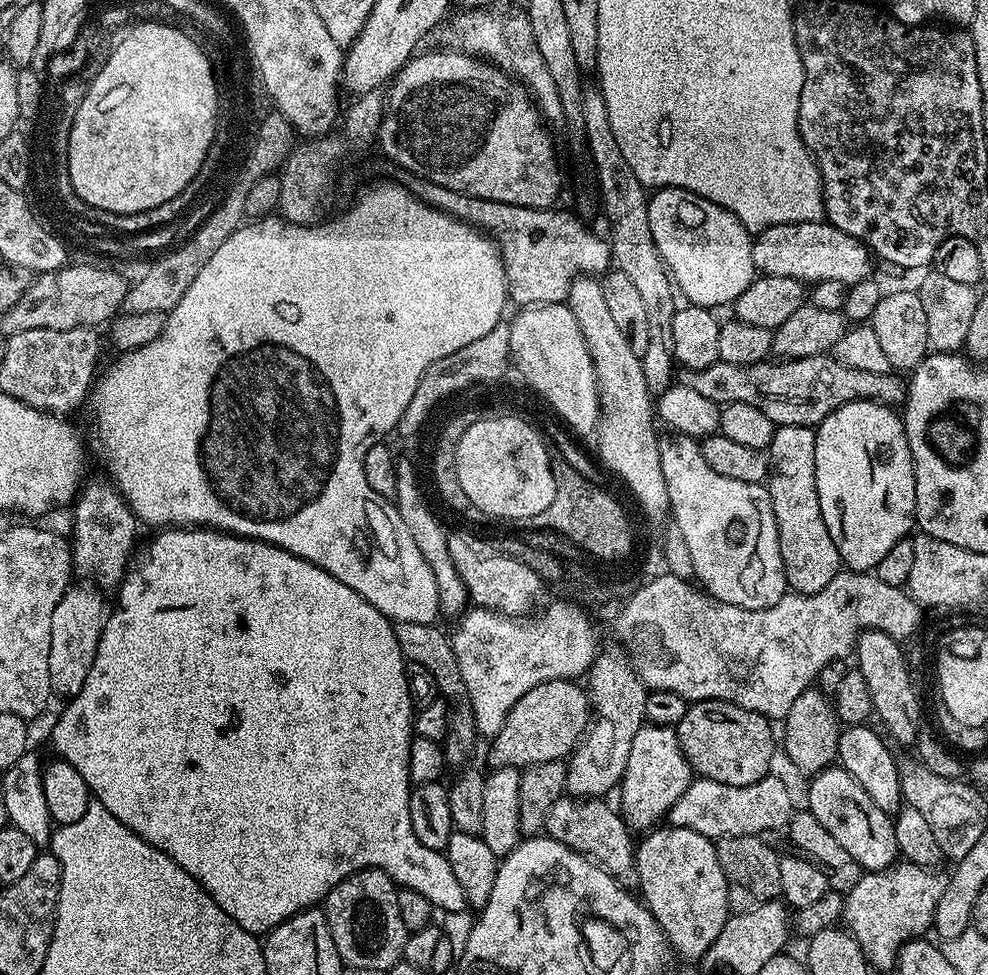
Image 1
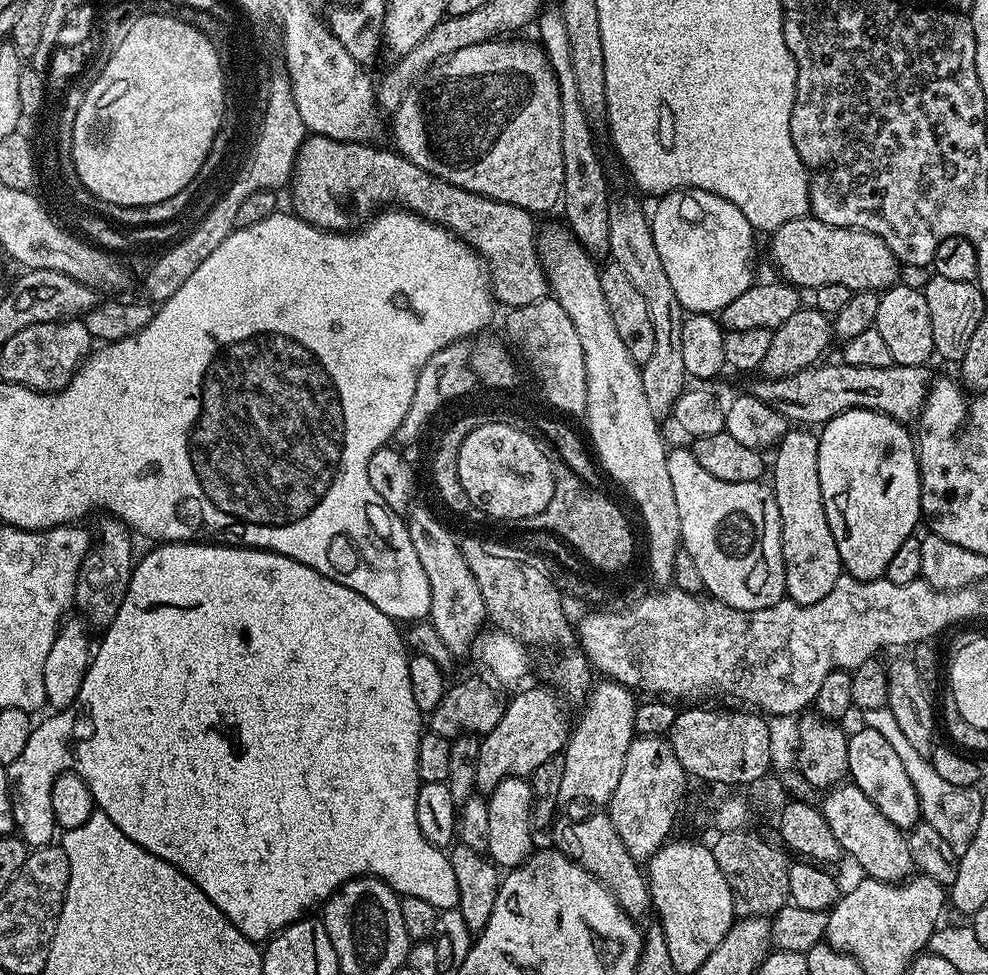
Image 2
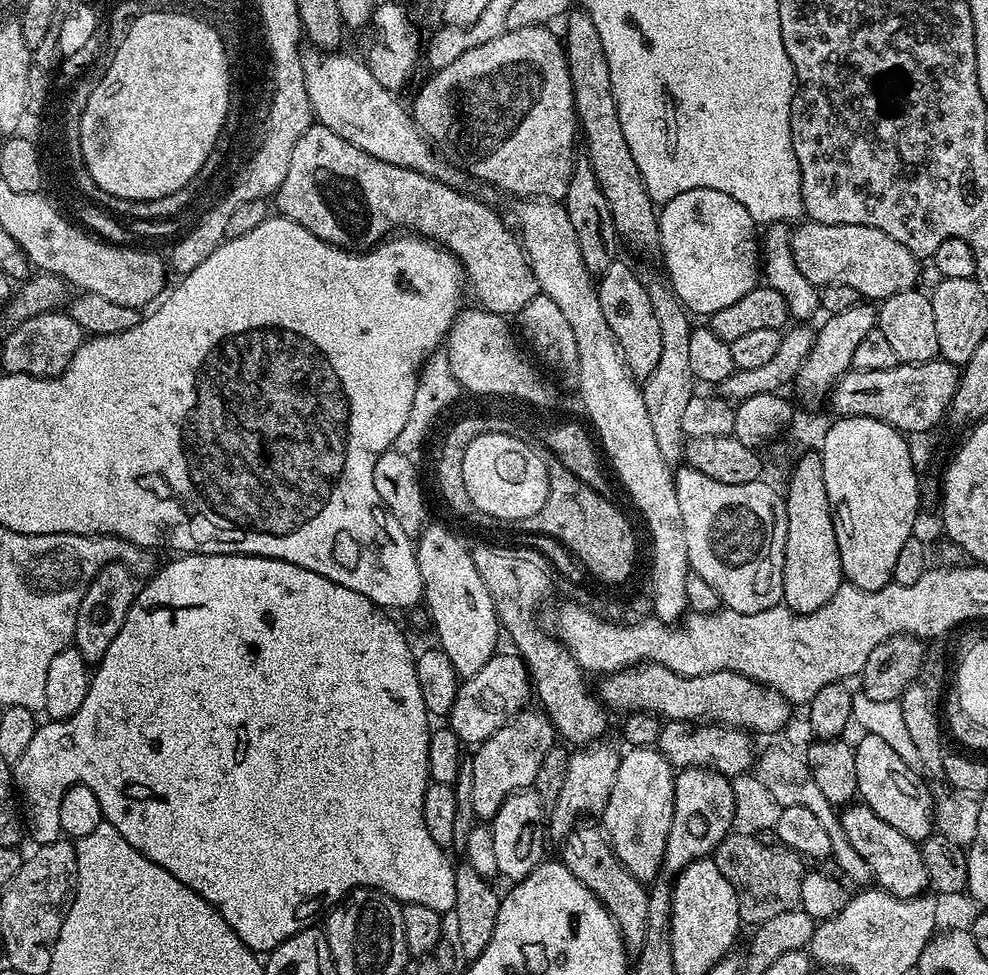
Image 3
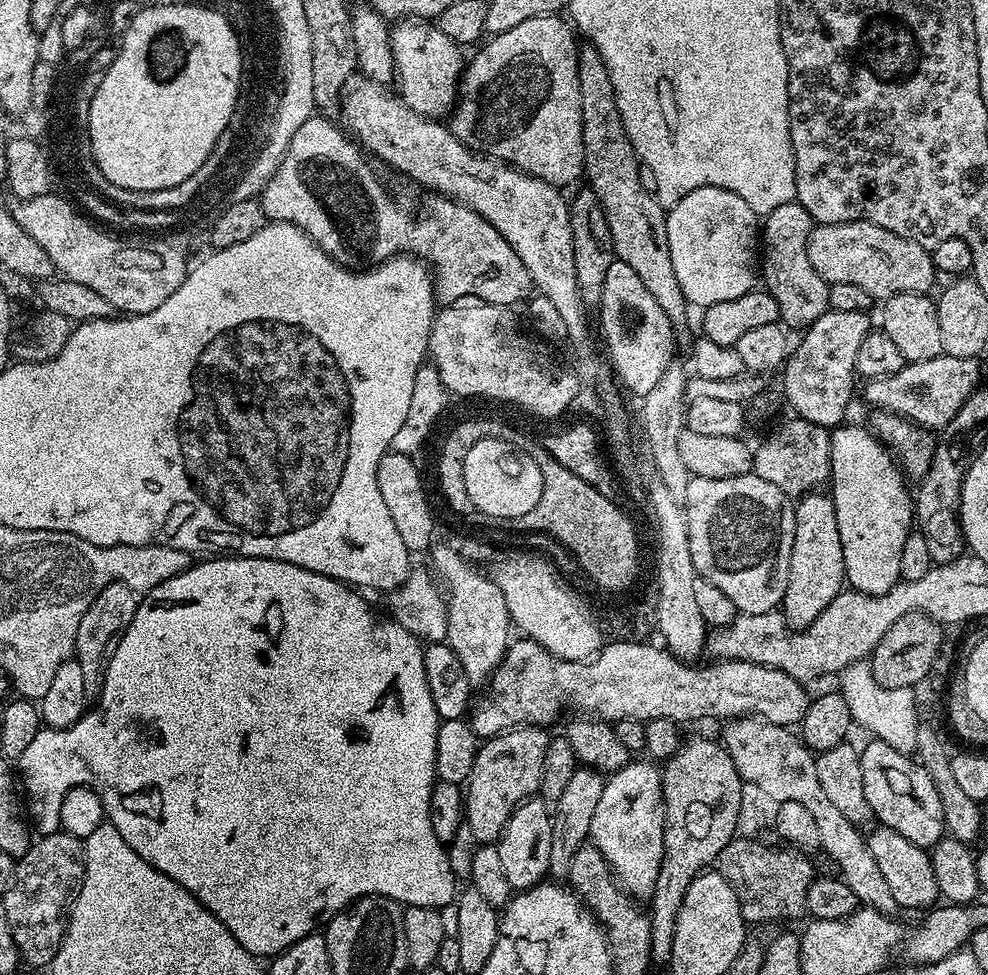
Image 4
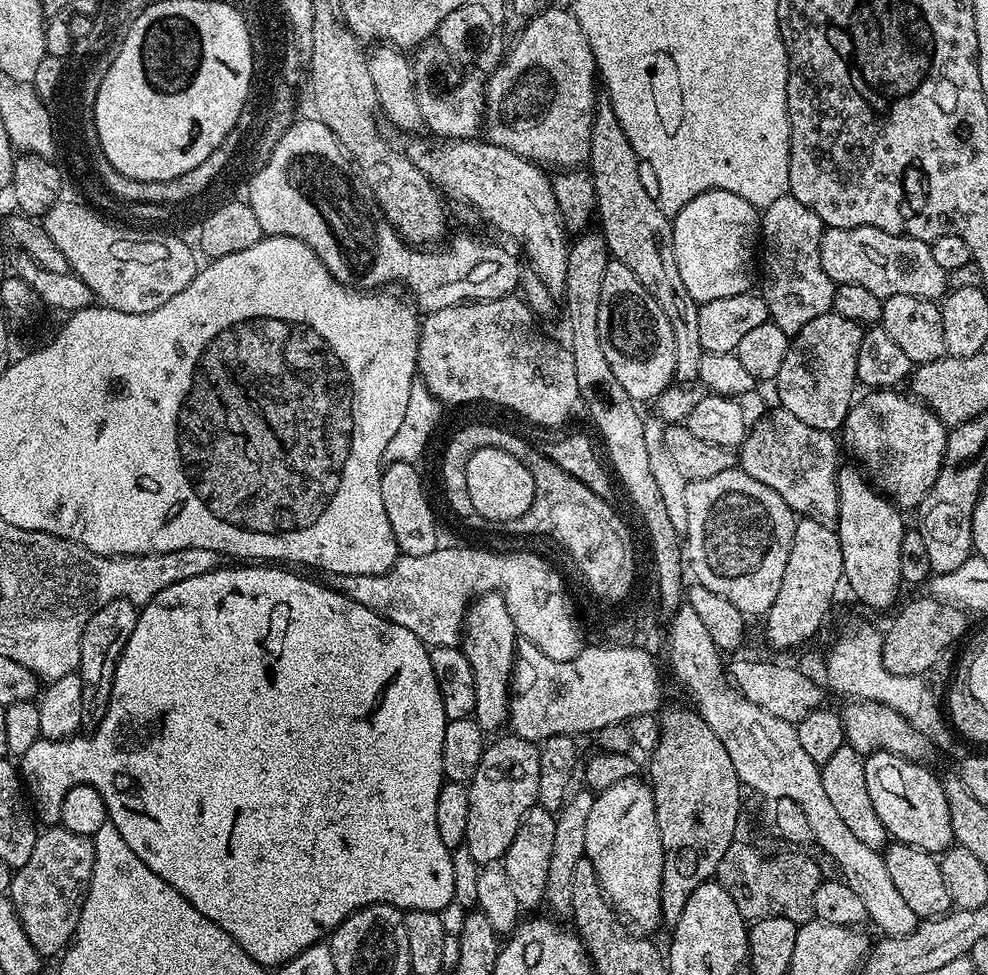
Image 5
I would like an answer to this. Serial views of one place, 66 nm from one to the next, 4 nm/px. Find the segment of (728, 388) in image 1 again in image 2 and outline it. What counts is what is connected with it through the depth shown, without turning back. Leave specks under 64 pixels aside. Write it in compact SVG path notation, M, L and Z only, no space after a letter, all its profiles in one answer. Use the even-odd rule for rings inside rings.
M820 362L811 368L803 368L786 378L757 379L757 384L750 388L751 395L766 402L774 410L778 410L778 414L782 414L788 421L800 426L823 426L838 414L851 408L869 408L908 426L924 409L924 399L927 398L930 387L927 367L892 363L888 368L875 368L874 366L850 366L843 362L824 363Z

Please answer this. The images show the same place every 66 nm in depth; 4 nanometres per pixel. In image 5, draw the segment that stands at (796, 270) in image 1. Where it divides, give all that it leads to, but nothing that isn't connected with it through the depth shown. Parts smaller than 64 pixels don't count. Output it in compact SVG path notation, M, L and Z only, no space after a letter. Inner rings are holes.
M874 226L825 228L822 246L822 268L833 282L863 286L880 297L914 294L914 298L939 301L949 291L949 273L938 266L931 243L878 230Z

